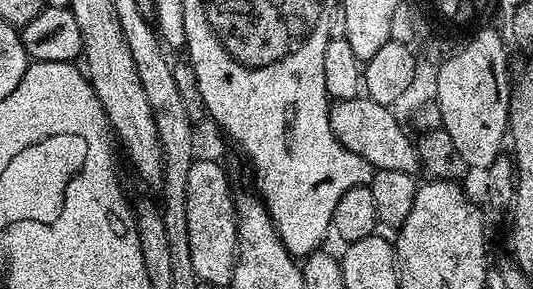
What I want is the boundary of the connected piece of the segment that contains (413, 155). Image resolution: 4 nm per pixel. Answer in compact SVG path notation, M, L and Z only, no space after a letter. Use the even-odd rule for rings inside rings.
M359 94L351 100L333 101L330 106L332 134L336 134L342 148L352 150L352 154L356 154L371 169L417 173L420 168L418 145L412 138L410 141L409 134L394 117L394 111L393 107L372 102L365 94Z

